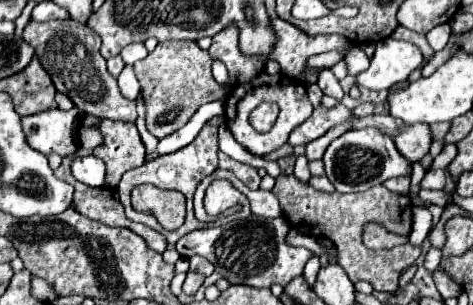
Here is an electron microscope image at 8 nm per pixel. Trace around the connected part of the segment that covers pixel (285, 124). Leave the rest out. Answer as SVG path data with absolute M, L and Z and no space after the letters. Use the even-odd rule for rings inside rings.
M268 73L258 75L256 79L252 79L250 85L236 87L234 93L226 101L226 121L228 121L228 129L232 131L234 139L246 151L250 151L254 155L264 155L264 153L270 153L270 151L276 151L278 147L282 147L288 141L288 135L292 133L292 129L296 129L298 125L302 125L310 115L312 115L312 103L308 101L306 87L298 83L296 79L288 79L286 75L268 75ZM264 101L278 103L278 107L280 107L278 121L274 123L274 127L270 129L270 133L258 133L248 123L250 111L254 107L258 107L260 103L264 103Z

